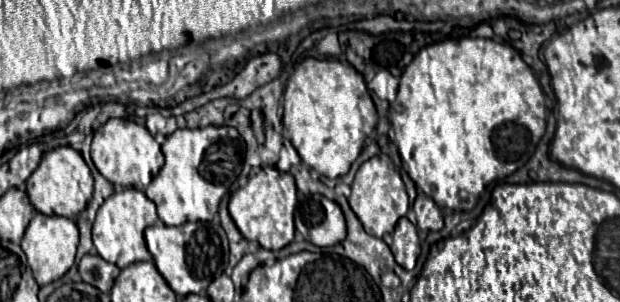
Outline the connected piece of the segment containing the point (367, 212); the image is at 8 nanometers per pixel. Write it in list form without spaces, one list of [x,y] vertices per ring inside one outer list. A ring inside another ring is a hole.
[[[374,156],[358,168],[356,178],[352,182],[352,194],[348,198],[348,204],[362,222],[364,230],[376,238],[390,234],[398,218],[406,216],[410,206],[409,197],[400,173],[388,156]]]

